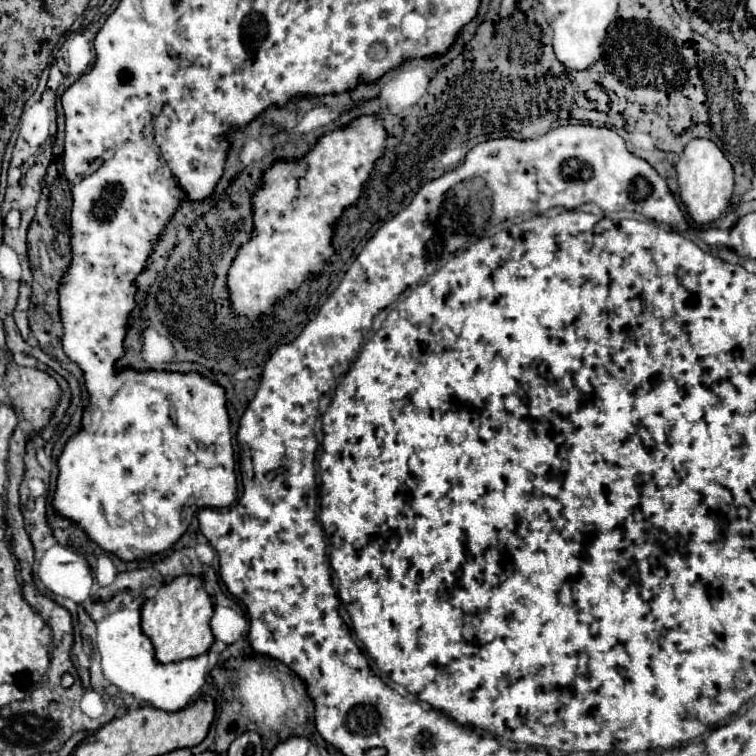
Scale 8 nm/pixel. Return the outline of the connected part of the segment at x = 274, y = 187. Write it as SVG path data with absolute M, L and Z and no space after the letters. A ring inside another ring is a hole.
M361 117L355 119L349 127L331 131L323 135L315 149L307 153L301 161L293 163L275 163L271 169L263 173L263 187L259 187L253 195L253 225L255 225L255 237L243 245L229 269L227 285L231 291L231 303L237 313L253 317L267 313L269 307L275 303L277 297L283 293L297 289L307 273L321 271L325 259L333 253L331 247L331 235L333 235L333 221L339 219L341 211L355 203L355 199L361 195L363 183L367 181L373 163L383 155L385 151L385 139L387 131L377 117Z

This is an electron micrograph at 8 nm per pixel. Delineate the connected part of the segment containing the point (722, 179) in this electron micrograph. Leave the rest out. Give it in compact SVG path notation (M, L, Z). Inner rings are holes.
M693 139L687 143L677 163L677 181L681 187L681 201L697 223L715 221L729 205L733 195L733 167L725 153L711 139Z

